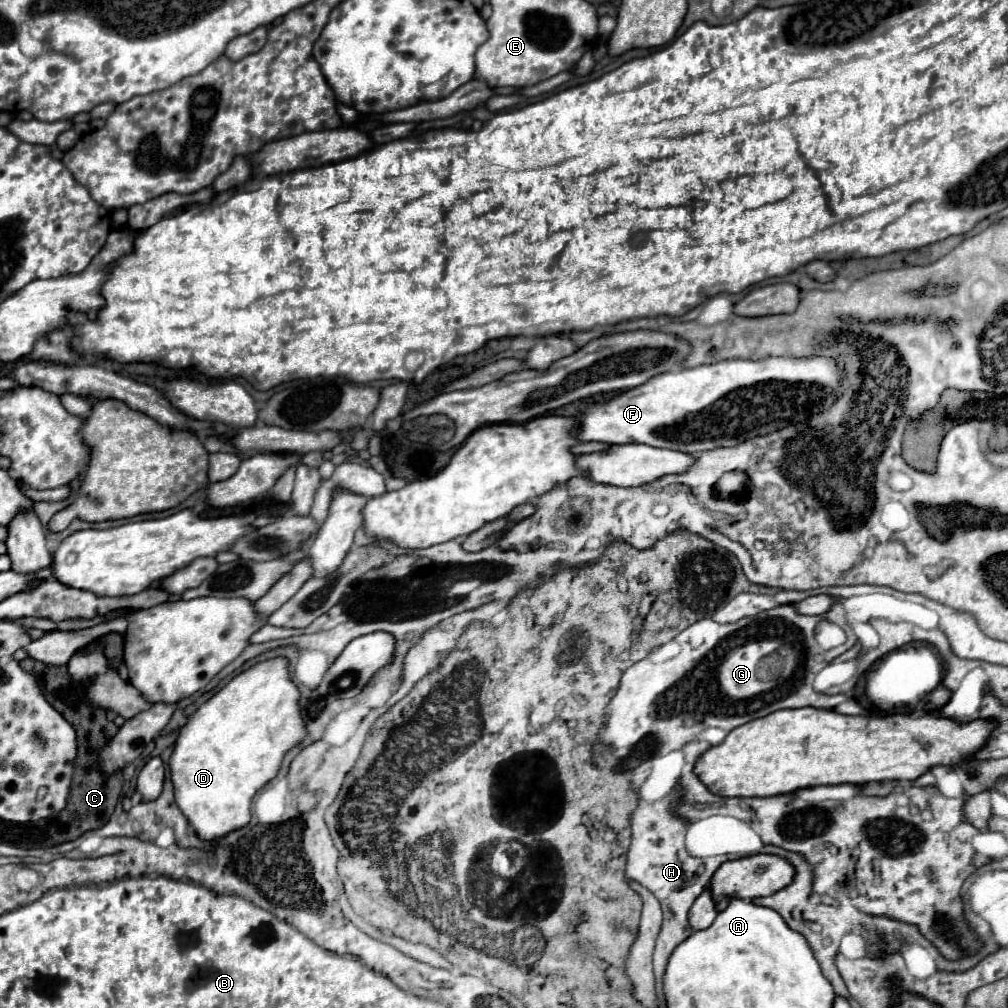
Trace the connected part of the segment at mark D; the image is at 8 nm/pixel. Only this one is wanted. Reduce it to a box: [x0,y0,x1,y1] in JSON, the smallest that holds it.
[169,656,307,840]

